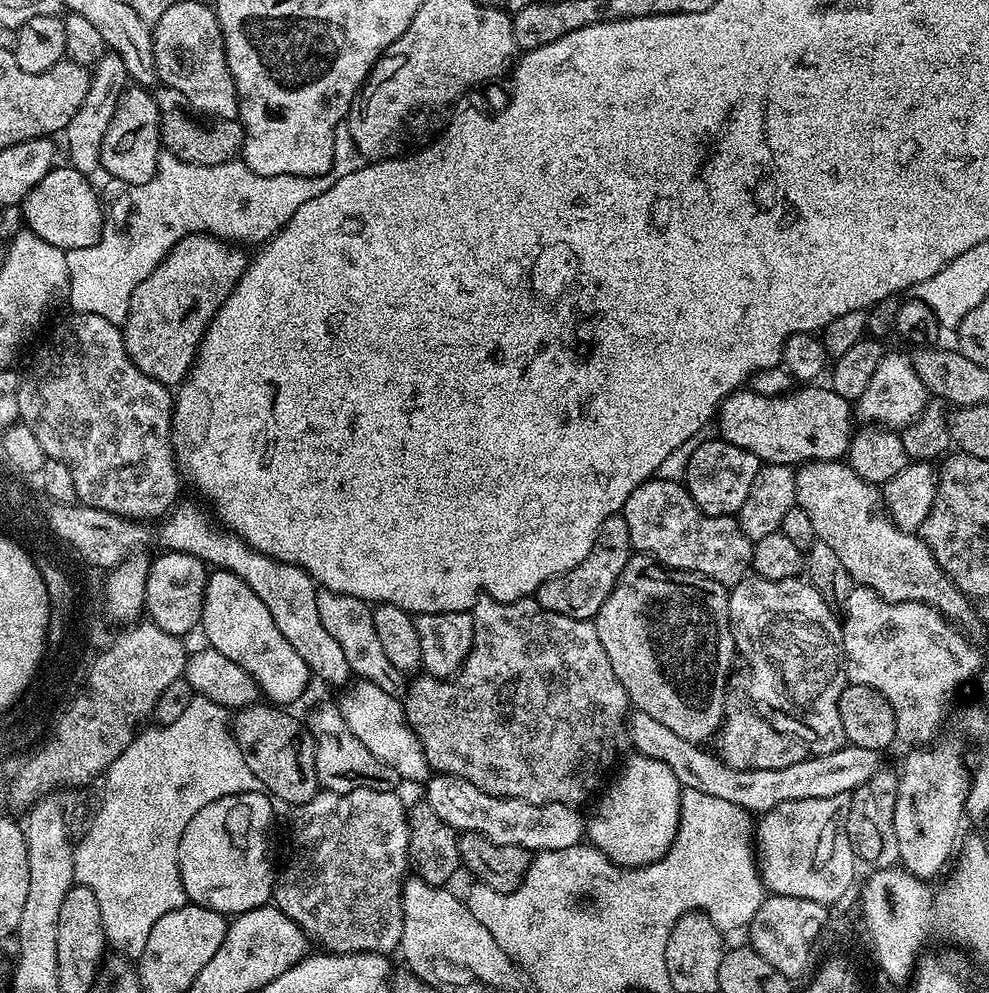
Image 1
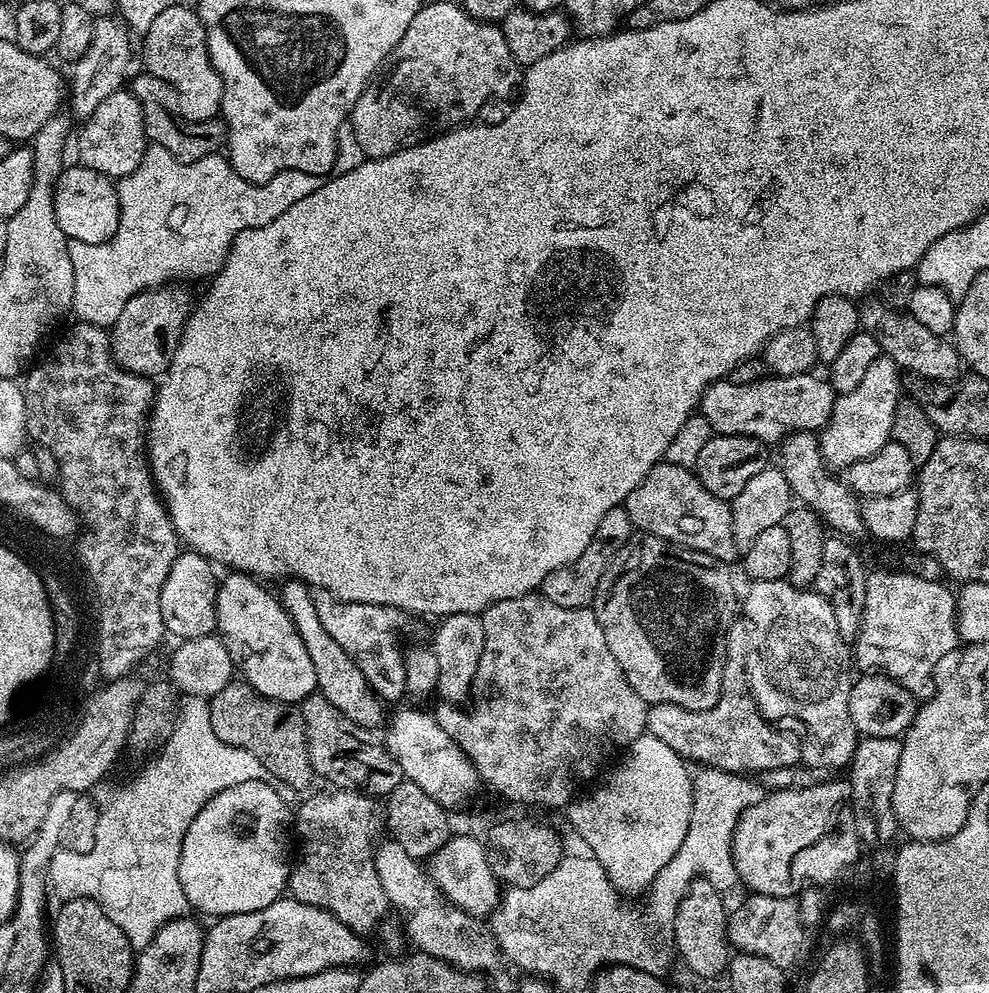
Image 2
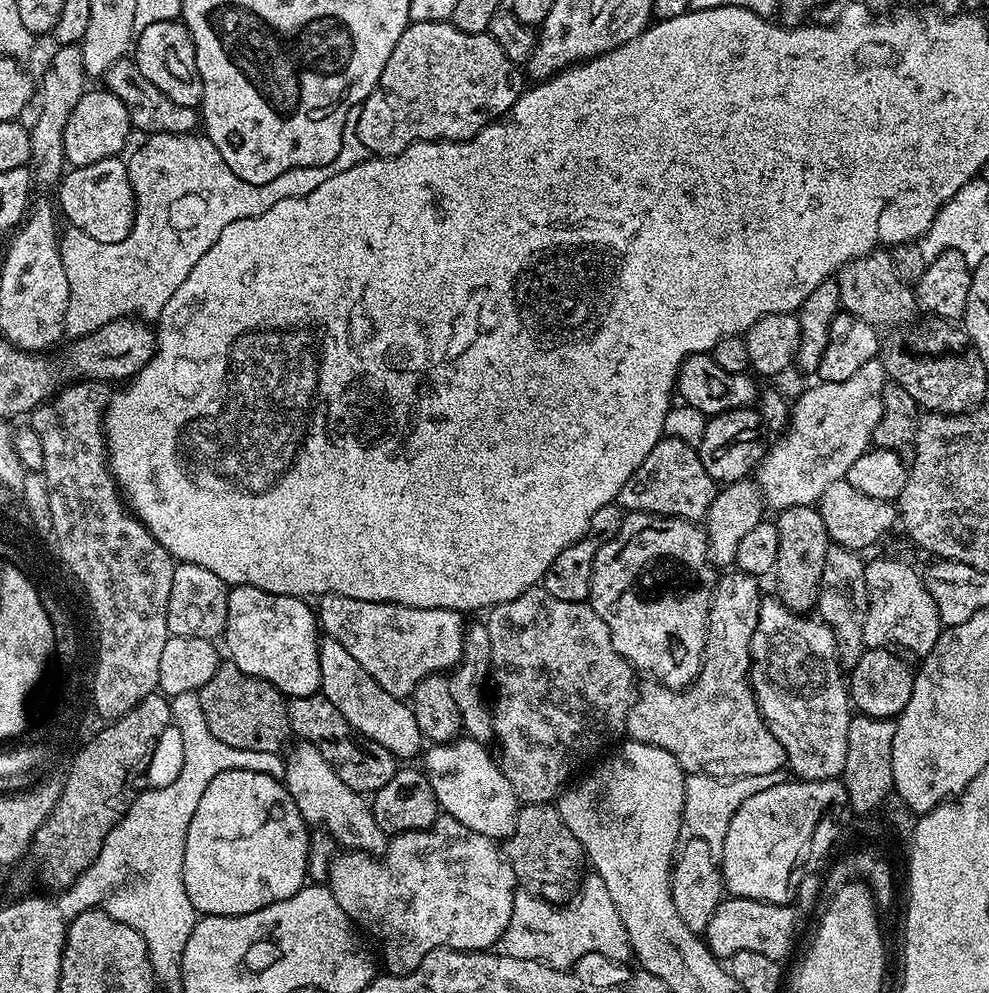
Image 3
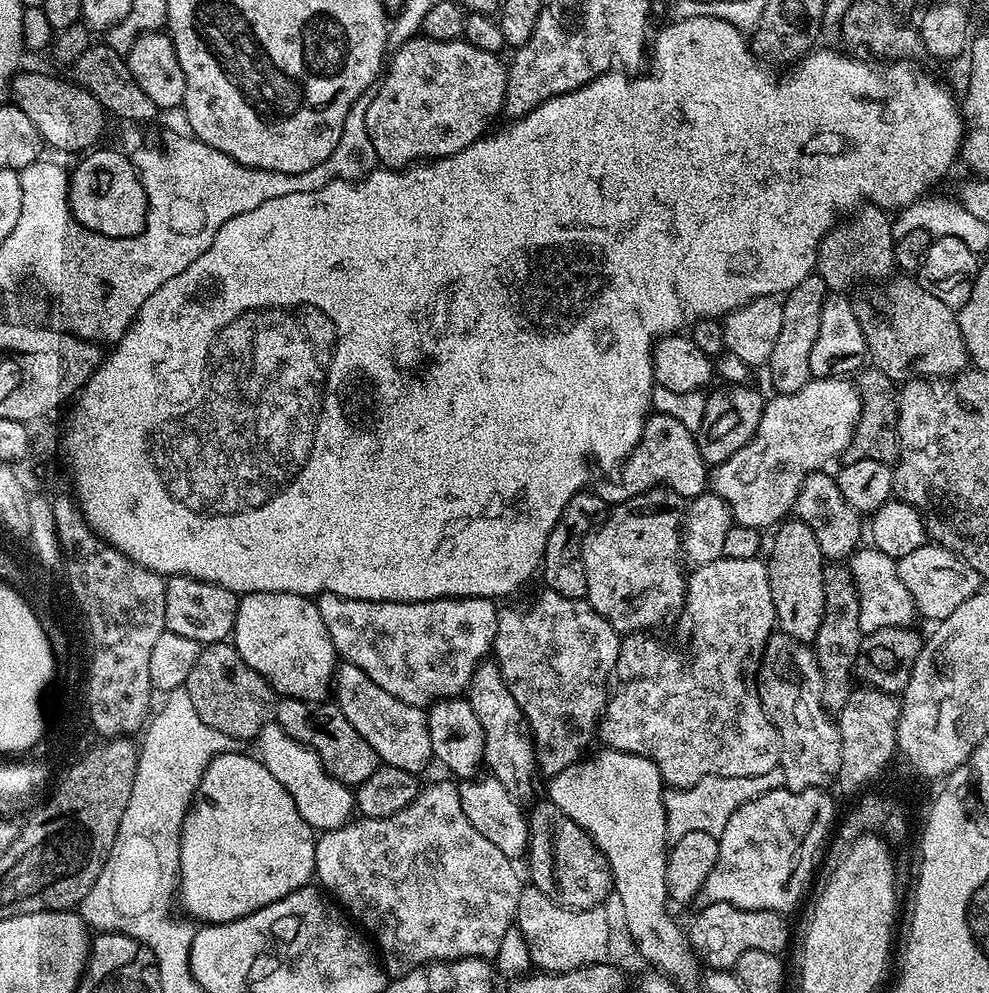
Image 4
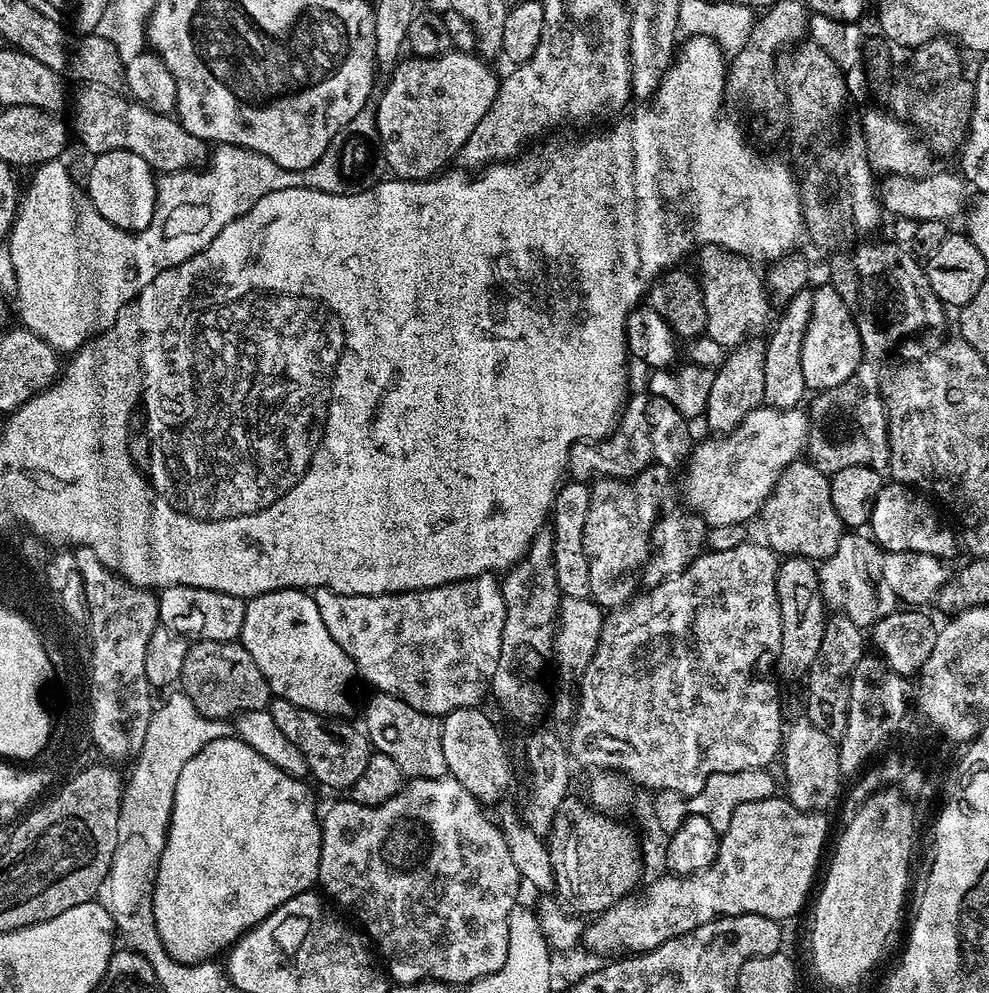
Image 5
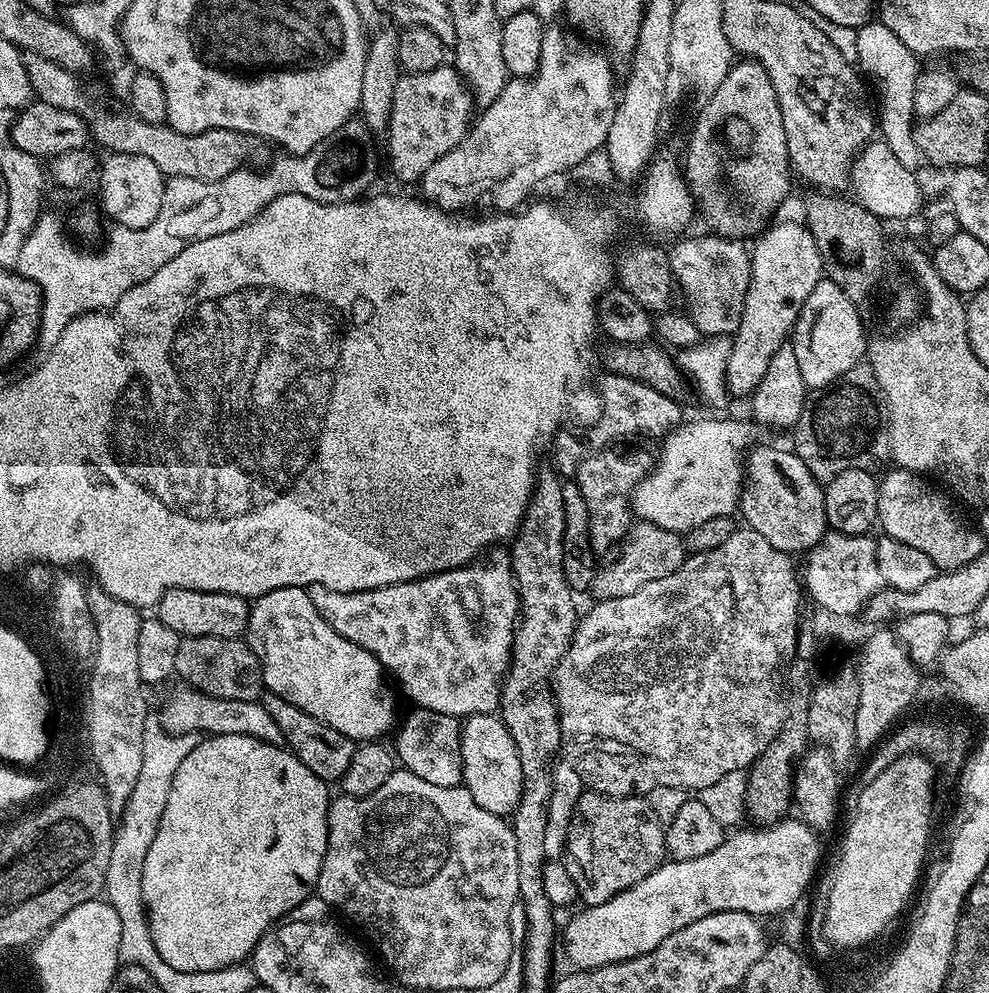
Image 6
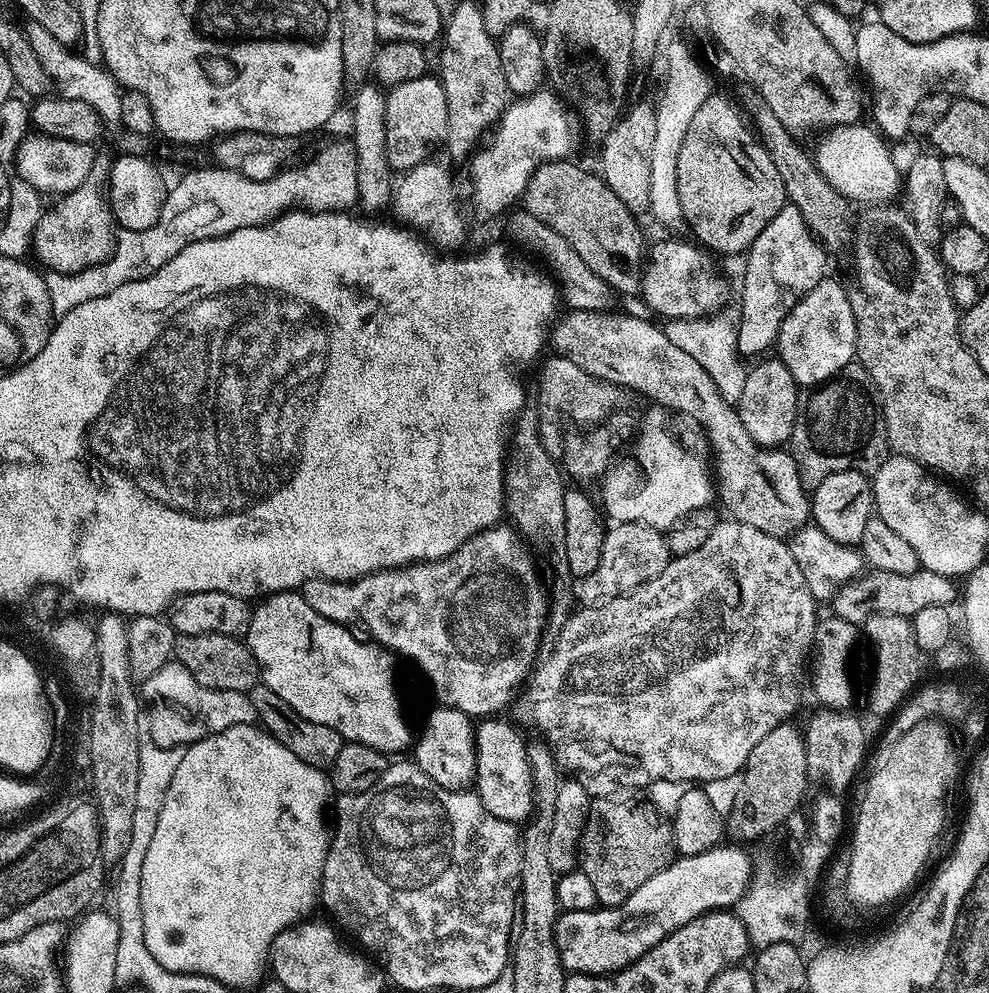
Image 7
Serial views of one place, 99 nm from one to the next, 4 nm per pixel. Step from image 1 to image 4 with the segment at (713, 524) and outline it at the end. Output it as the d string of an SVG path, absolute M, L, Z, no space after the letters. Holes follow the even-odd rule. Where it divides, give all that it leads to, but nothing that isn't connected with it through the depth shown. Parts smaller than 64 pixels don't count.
M658 411L649 415L648 421L644 423L642 438L636 443L627 460L623 461L619 472L620 484L613 488L599 489L601 498L610 506L621 504L623 500L649 492L657 486L668 488L681 498L691 498L702 495L710 484L710 468L704 463L694 433L686 430L686 426L678 422L678 418L670 418L670 414Z

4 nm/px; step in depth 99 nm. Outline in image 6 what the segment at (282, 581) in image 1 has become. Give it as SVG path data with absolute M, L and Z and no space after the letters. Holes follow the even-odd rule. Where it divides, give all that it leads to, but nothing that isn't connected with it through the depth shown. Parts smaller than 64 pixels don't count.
M413 707L411 711L412 713L405 720L403 717L399 721L395 729L395 759L407 771L418 774L418 778L422 778L425 782L431 782L434 786L457 787L464 779L464 767L460 753L461 721L450 714L438 714L434 710L425 708Z

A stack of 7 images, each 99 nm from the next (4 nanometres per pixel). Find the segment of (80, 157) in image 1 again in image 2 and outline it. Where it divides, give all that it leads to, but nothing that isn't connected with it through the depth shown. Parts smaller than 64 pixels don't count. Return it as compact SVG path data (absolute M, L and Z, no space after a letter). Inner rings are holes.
M100 18L94 26L94 38L90 40L90 47L82 58L78 58L71 65L72 84L70 80L70 100L72 96L71 115L77 121L88 119L110 94L121 91L125 87L126 77L129 75L128 63L132 60L132 44L128 41L130 32L119 19ZM128 72L128 73L127 73ZM124 75L125 80L124 80Z

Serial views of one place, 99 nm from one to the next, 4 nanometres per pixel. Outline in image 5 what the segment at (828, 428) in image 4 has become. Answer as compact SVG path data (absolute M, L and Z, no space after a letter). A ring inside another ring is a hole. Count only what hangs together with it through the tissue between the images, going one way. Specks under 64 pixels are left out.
M761 406L756 408L750 414L746 414L746 418L740 425L733 430L733 432L721 435L719 438L712 438L716 440L704 440L693 447L687 461L686 469L688 468L688 504L693 513L701 516L705 525L717 528L718 526L730 526L731 524L747 525L748 520L756 520L759 517L760 509L764 507L766 498L771 496L772 489L775 488L778 478L782 474L782 470L786 466L790 466L796 460L801 459L805 455L808 446L808 418L807 415L800 408L769 408Z

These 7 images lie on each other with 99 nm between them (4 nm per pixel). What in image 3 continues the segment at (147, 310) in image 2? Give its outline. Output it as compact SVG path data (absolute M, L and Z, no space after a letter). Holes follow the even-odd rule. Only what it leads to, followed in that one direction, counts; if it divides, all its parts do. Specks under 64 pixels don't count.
M124 316L110 322L90 336L82 336L71 341L72 345L60 356L60 376L64 382L77 380L98 380L101 382L127 382L139 374L142 366L150 362L156 353L156 334L140 318Z

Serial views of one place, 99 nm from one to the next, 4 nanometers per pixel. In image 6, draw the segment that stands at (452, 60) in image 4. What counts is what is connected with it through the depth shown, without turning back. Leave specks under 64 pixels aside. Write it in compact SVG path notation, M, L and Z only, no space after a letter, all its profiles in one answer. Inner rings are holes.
M441 66L429 72L401 75L398 90L394 90L386 133L388 164L393 174L400 180L419 182L422 174L426 174L442 154L450 154L450 150L468 135L474 116L472 108L472 94L455 67Z

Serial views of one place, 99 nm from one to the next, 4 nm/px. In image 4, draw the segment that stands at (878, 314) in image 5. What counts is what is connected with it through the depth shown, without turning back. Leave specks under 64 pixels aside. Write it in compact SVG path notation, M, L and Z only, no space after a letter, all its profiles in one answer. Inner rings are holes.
M896 274L891 278L885 279L883 282L873 283L871 286L873 288L861 287L859 289L861 292L857 296L853 295L851 301L854 318L858 318L858 326L862 326L862 334L866 338L868 356L874 367L882 370L882 374L886 374L893 382L907 382L913 378L951 378L960 375L961 372L969 367L968 351L966 350L966 342L962 338L962 330L958 326L957 313L950 306L946 306L946 302L941 302L938 298L934 298L934 294L930 294L930 290L922 287L919 279L913 278L908 274Z

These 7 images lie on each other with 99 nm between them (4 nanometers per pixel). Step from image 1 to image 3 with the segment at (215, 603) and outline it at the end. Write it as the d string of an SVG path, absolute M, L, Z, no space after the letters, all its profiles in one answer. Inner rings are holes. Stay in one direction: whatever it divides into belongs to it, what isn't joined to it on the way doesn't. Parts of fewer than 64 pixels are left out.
M237 584L229 587L226 626L222 643L228 647L231 663L237 664L243 672L254 678L270 682L285 697L315 696L320 692L320 671L318 670L318 650L320 649L321 629L318 616L307 599L286 594L274 594L258 590L258 586Z

